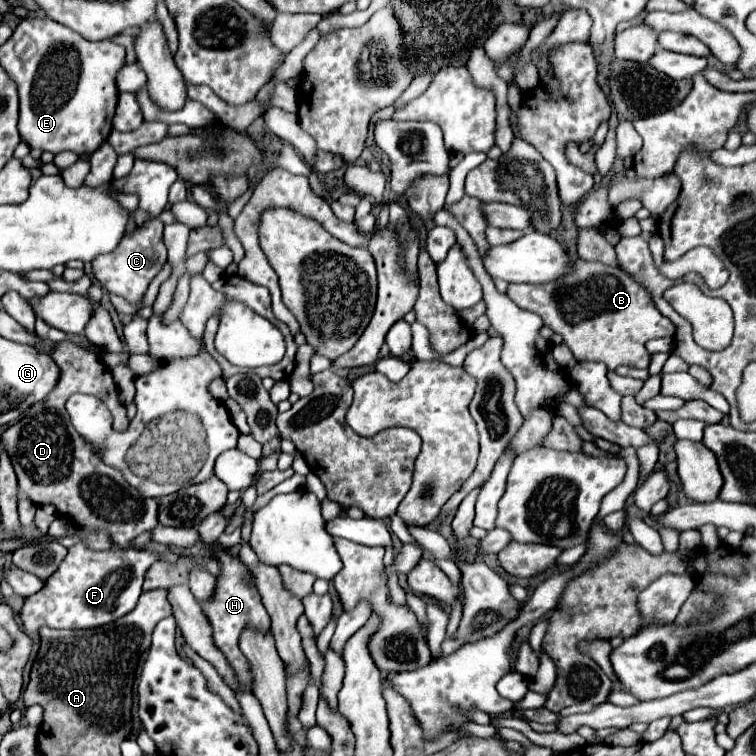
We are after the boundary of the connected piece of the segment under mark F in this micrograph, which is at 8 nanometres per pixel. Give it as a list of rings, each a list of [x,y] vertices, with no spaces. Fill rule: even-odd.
[[[84,542],[72,546],[60,568],[48,578],[48,582],[20,608],[20,628],[30,634],[38,634],[42,626],[48,628],[98,628],[128,614],[142,594],[142,582],[146,570],[160,560],[160,554],[148,550],[124,550],[112,548],[106,552],[92,550]]]

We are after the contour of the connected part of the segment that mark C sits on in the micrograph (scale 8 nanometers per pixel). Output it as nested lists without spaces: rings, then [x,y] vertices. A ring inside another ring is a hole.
[[[152,220],[144,228],[136,228],[130,236],[124,236],[124,242],[120,242],[118,250],[96,258],[92,266],[98,282],[104,288],[108,288],[108,292],[122,296],[130,304],[140,304],[148,290],[148,284],[166,264],[166,246],[162,242],[162,230],[164,230],[164,224],[160,220]]]

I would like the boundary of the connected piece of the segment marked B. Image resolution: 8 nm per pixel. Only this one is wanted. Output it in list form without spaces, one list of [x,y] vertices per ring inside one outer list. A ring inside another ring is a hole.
[[[576,260],[576,274],[550,284],[508,284],[506,296],[524,310],[542,316],[544,326],[550,326],[564,338],[576,360],[604,362],[608,370],[618,366],[648,368],[650,354],[644,344],[650,338],[674,336],[674,324],[658,312],[650,292],[636,284],[630,274],[620,268],[598,262]]]

